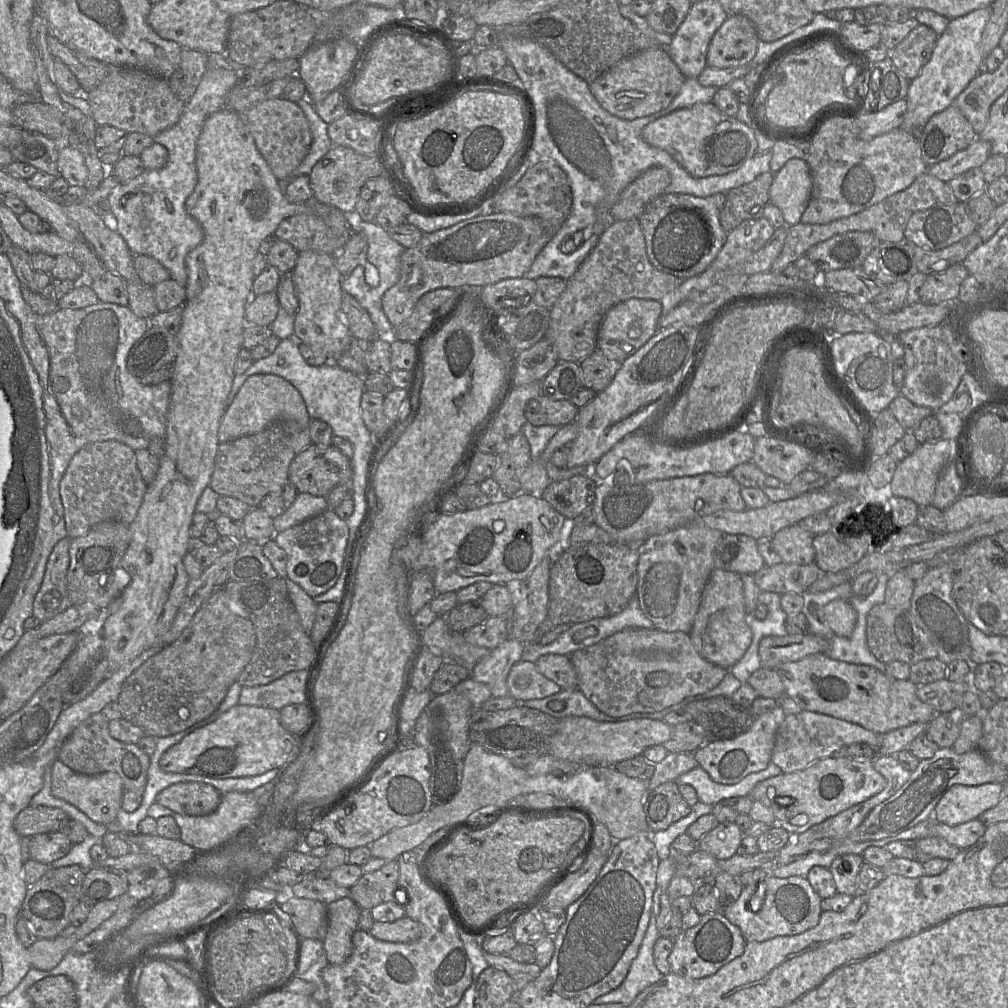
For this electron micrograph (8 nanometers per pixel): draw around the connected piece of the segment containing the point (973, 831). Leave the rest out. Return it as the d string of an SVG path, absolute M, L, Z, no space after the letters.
M979 819L955 826L938 822L933 825L933 836L943 838L949 844L964 850L974 845L984 835L986 828Z

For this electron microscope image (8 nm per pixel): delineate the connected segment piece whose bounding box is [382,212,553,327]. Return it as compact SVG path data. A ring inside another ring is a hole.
M507 212L480 215L451 227L424 233L420 241L406 248L400 257L398 282L382 297L382 308L390 323L396 327L408 318L419 298L438 288L484 287L504 279L522 278L537 255L553 237L552 225L538 218L520 217Z

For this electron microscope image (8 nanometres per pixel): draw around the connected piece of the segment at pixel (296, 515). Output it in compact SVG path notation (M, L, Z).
M298 493L293 504L274 519L276 533L287 530L328 510L328 501L324 496Z

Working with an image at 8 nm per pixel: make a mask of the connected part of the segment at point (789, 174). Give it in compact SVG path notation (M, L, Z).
M788 160L774 174L770 186L770 202L779 208L785 224L790 227L801 222L812 192L812 177L806 161Z

